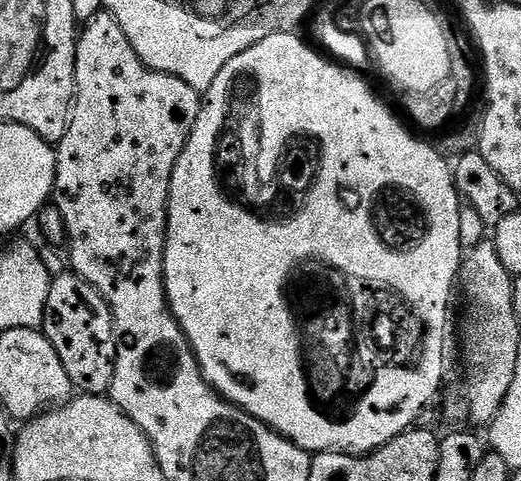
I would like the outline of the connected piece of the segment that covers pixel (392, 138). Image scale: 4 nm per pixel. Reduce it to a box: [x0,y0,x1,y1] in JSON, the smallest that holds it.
[162,33,464,452]

